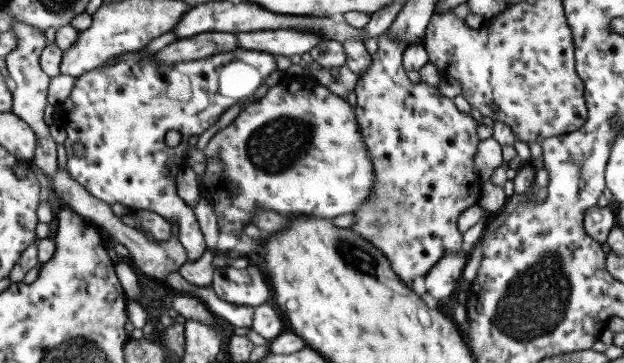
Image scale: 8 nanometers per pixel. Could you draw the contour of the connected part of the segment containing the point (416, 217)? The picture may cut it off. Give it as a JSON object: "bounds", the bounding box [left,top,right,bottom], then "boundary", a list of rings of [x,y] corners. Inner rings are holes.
{"bounds":[350,30,480,288],"boundary":[[[386,30],[383,34],[379,34],[375,37],[377,39],[377,50],[371,55],[371,64],[367,67],[365,72],[357,74],[357,82],[354,86],[354,93],[356,96],[356,105],[354,119],[356,120],[361,140],[366,146],[369,158],[371,159],[371,166],[373,168],[373,186],[371,186],[371,192],[369,196],[365,198],[363,206],[359,206],[359,210],[353,212],[353,224],[350,226],[350,230],[353,233],[357,233],[361,239],[365,238],[369,244],[379,250],[379,253],[389,261],[391,270],[403,281],[407,282],[409,288],[411,288],[411,281],[417,276],[425,276],[427,271],[437,262],[445,253],[459,253],[461,251],[462,234],[457,231],[455,222],[457,222],[458,216],[466,208],[477,205],[480,198],[480,185],[479,176],[473,169],[473,153],[475,147],[479,142],[476,137],[476,128],[479,123],[475,121],[469,113],[466,111],[461,112],[455,108],[451,99],[439,94],[437,87],[427,85],[423,82],[415,84],[407,78],[406,72],[402,67],[402,54],[403,50],[408,44],[404,40],[392,40],[388,38]]]}

